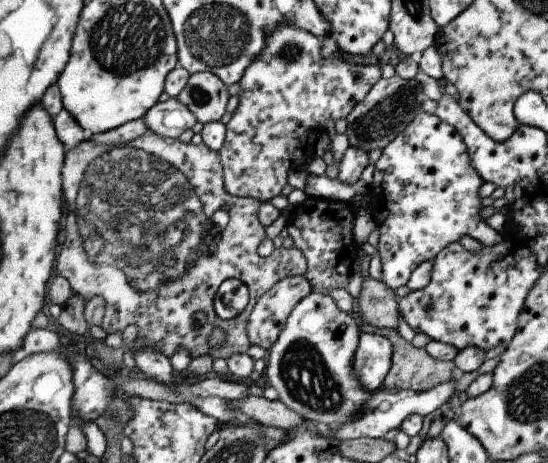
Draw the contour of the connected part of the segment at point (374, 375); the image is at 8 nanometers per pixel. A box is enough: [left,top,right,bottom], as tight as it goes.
[353,333,392,392]

